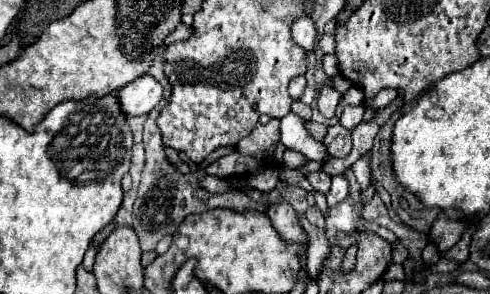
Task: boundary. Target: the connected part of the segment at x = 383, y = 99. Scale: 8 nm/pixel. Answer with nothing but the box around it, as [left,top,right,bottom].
[375,90,397,108]

